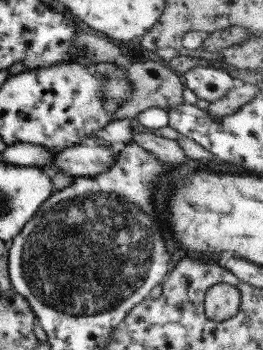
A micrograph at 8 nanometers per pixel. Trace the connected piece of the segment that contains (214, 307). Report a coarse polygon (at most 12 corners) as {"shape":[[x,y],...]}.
{"shape":[[232,284],[211,286],[204,300],[211,320],[238,313],[239,290]]}

